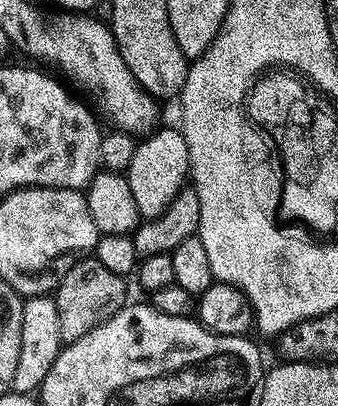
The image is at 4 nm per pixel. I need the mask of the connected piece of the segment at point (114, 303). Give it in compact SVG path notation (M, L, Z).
M84 255L68 265L53 293L64 342L70 343L89 335L89 331L105 323L118 309L128 304L127 284L125 278L109 271L109 267L104 267L94 255Z

